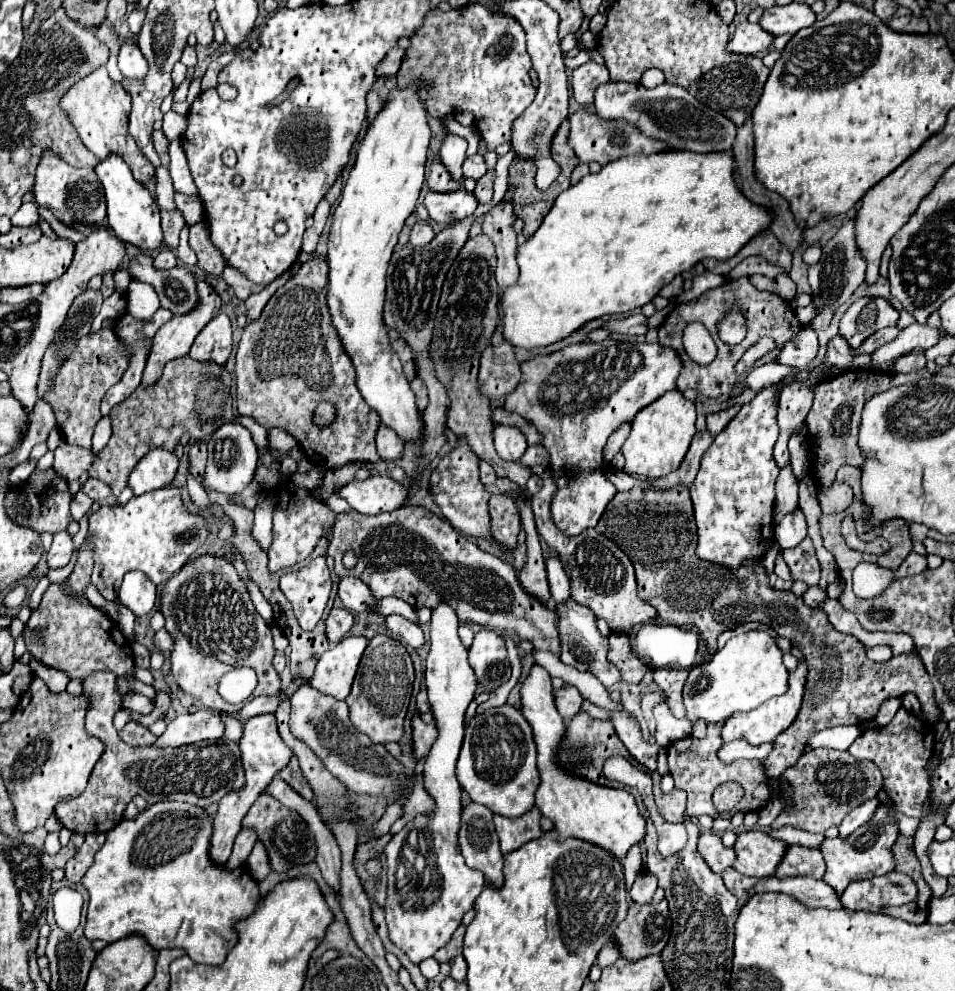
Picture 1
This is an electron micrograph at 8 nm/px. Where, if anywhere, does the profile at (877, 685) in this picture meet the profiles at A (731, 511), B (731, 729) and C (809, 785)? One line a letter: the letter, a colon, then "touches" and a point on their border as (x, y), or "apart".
A: touches (696, 542)
B: touches (800, 705)
C: touches (790, 765)

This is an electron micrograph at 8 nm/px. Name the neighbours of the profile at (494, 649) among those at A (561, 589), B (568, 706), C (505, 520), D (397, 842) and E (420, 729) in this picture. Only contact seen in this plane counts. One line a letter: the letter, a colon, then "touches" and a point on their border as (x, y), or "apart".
A: apart
B: apart
C: apart
D: touches (471, 667)
E: apart

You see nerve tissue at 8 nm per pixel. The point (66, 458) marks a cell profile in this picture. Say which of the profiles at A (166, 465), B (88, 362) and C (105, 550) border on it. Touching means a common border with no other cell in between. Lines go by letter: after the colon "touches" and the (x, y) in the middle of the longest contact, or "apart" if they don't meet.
A: apart
B: touches (77, 445)
C: apart

